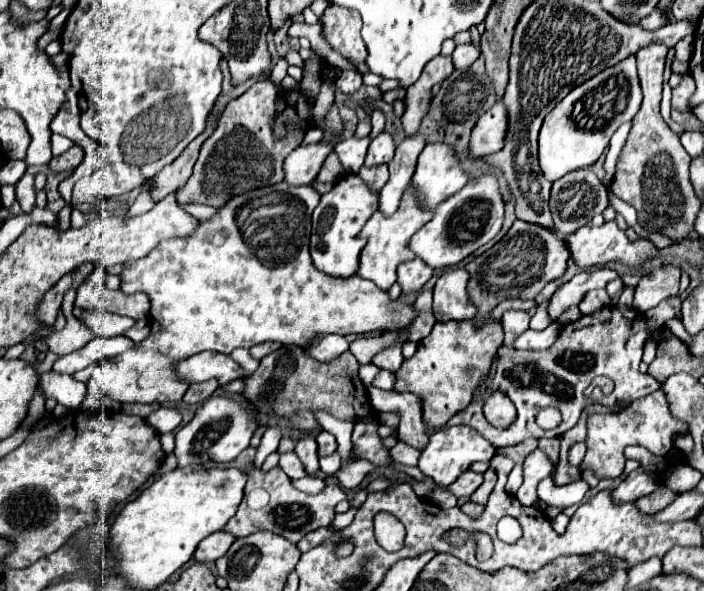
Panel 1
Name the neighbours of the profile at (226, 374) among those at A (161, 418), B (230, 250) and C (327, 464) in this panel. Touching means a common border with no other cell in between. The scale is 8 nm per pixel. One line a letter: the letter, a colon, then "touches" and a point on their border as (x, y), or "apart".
A: apart
B: touches (193, 355)
C: apart

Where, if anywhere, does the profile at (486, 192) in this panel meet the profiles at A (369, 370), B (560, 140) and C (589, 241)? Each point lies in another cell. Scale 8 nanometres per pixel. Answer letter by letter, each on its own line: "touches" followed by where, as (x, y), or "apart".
A: apart
B: apart
C: apart

